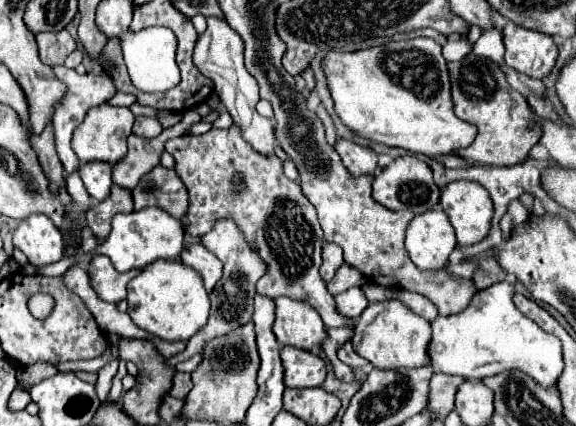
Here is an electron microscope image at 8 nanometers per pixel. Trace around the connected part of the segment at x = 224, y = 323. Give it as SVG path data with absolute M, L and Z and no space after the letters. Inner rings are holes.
M223 219L217 221L215 227L201 237L201 243L215 253L221 261L223 261L223 277L219 279L219 283L215 285L215 291L211 291L211 309L209 309L209 321L207 325L189 339L187 349L179 355L175 355L167 360L167 365L175 367L181 361L191 359L191 355L195 353L203 353L205 343L209 343L211 339L219 337L219 335L227 335L227 331L233 331L235 327L241 327L245 323L249 323L253 319L253 295L255 295L255 285L263 275L263 261L259 259L259 255L245 243L243 235L239 233L239 229L235 227L235 223L231 219Z

